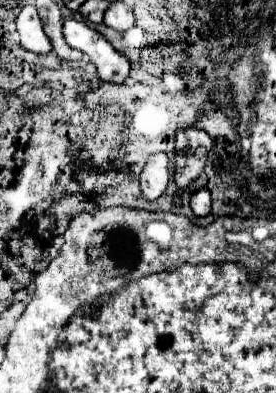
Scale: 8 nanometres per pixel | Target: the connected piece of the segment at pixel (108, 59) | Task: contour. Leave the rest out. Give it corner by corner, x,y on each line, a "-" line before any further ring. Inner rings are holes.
65,20
63,28
65,40
71,48
81,50
97,66
97,74
105,82
123,84
129,76
129,60
119,54
97,30
89,28
85,22

